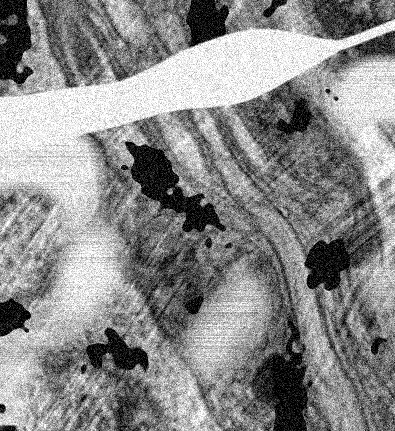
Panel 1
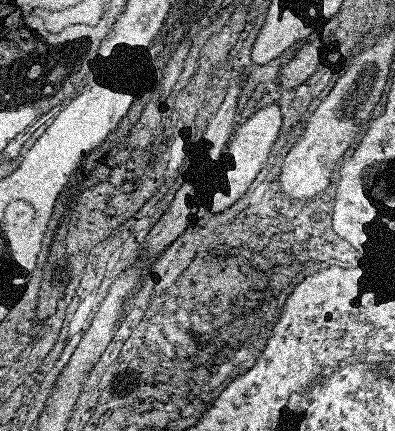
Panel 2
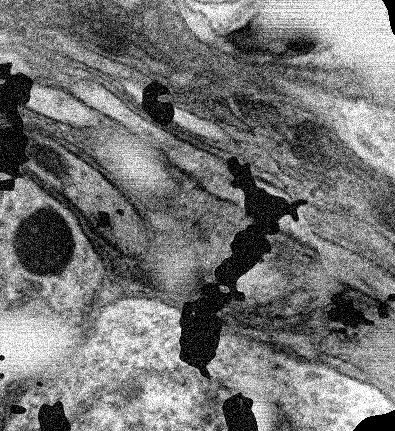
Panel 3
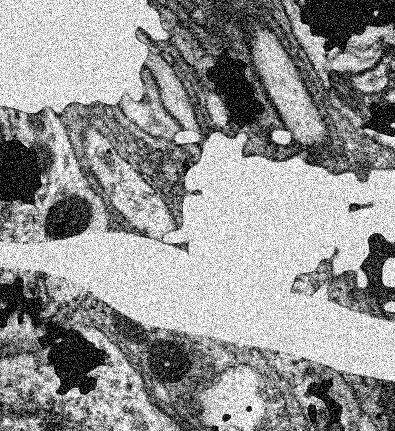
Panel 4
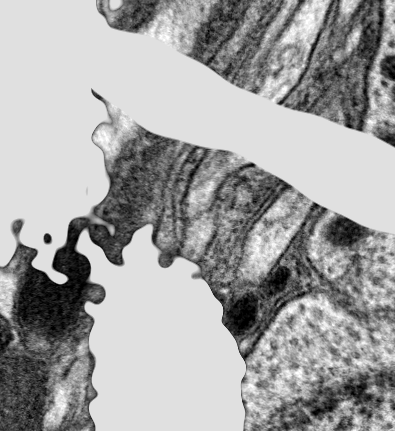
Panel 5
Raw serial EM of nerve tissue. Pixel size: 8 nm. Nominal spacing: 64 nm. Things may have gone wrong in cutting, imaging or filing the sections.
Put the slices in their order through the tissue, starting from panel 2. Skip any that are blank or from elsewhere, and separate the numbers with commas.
2, 1, 3, 4, 5

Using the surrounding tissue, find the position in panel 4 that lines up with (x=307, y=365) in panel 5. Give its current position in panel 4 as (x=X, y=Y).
(x=98, y=399)

